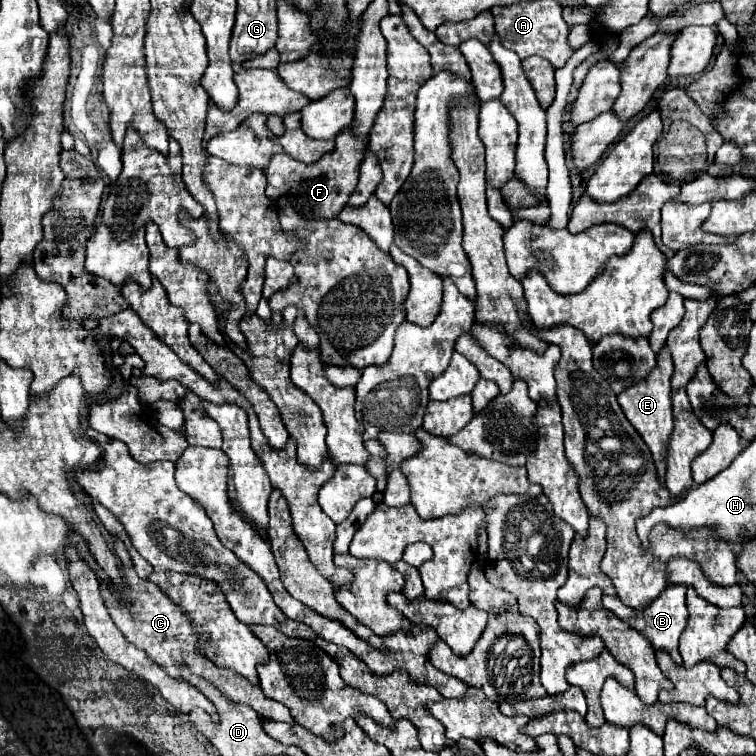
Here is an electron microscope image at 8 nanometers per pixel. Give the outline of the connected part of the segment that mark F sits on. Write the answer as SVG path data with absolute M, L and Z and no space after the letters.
M353 125L343 129L335 137L335 149L321 157L315 165L305 165L289 157L287 153L279 153L271 159L265 175L267 175L267 197L281 199L287 197L293 207L309 219L333 219L347 205L349 195L355 191L359 181L359 165L365 159L369 149L367 141L359 141L353 135Z

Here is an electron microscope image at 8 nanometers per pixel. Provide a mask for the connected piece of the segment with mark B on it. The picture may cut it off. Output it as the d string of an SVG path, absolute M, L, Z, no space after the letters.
M669 585L667 589L663 589L663 593L651 601L645 609L633 609L633 607L627 607L619 601L619 597L613 597L613 595L603 595L603 607L613 611L621 621L625 621L627 625L631 625L633 629L637 629L639 633L643 633L655 649L667 649L669 655L673 657L673 661L677 665L683 665L681 663L681 655L679 655L679 637L687 625L687 605L685 605L685 591L687 587L685 585Z

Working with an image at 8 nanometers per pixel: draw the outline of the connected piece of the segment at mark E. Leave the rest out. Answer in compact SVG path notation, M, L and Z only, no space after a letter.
M663 347L657 353L657 365L655 369L639 383L627 387L623 393L617 395L617 401L625 413L625 417L631 421L631 425L639 431L639 435L643 437L643 441L649 445L655 465L657 465L657 473L659 479L663 483L665 479L665 455L667 455L667 445L669 445L669 437L671 437L671 429L673 429L673 413L671 413L671 377L673 377L673 361L671 361L671 353L667 347Z

